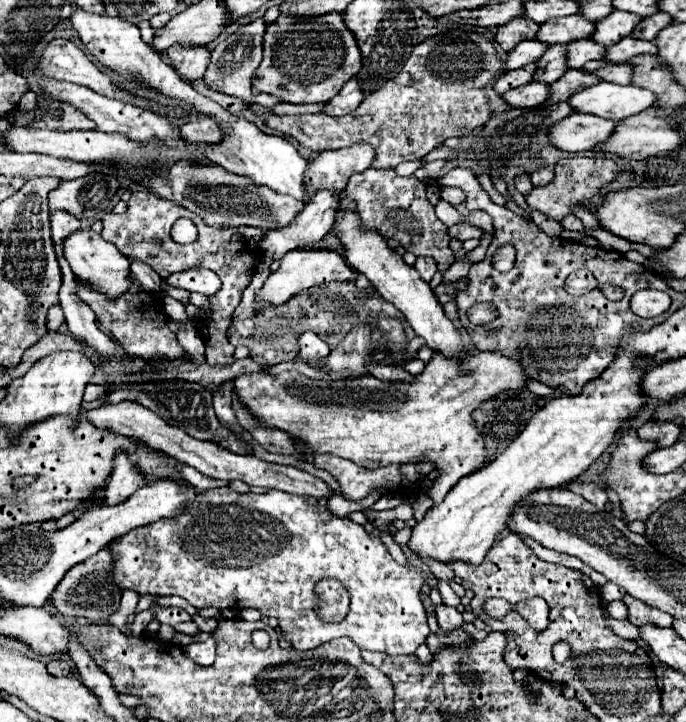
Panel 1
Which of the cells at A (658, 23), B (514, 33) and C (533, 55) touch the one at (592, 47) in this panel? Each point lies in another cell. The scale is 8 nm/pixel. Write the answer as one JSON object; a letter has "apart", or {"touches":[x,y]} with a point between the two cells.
{"A":"apart","B":"apart","C":"apart"}

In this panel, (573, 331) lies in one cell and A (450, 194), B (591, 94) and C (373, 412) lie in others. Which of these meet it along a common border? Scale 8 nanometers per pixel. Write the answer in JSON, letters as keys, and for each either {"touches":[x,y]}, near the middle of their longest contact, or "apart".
{"A":{"touches":[457,187]},"B":"apart","C":{"touches":[507,355]}}

